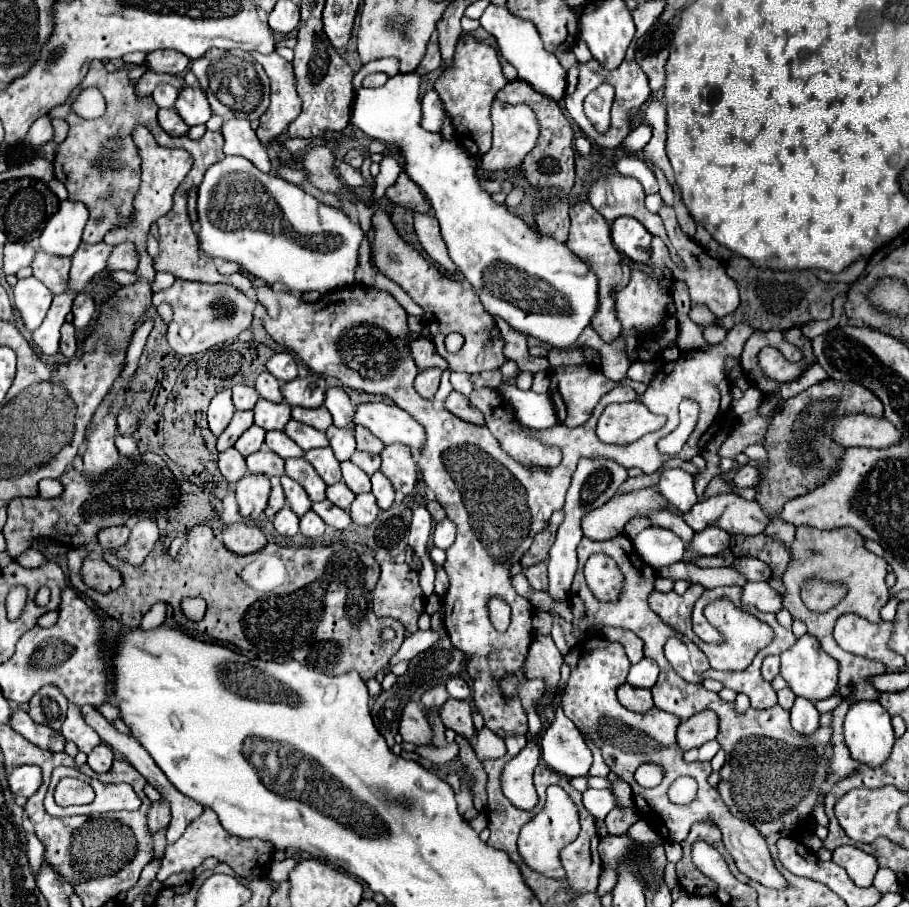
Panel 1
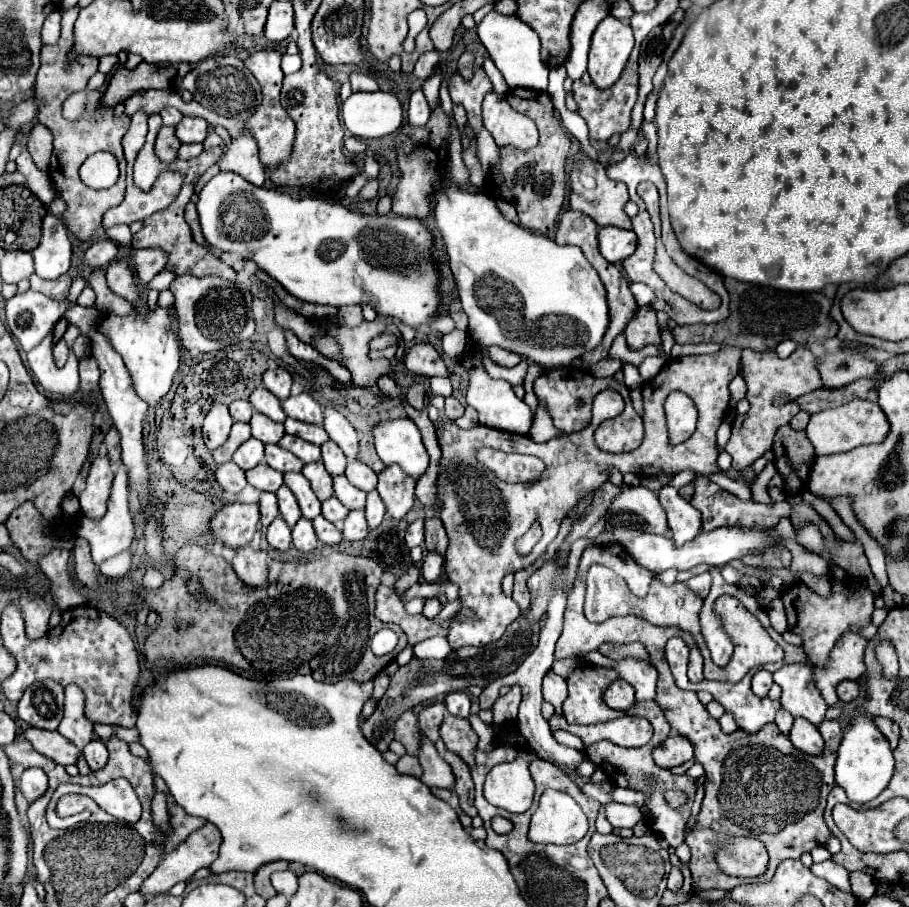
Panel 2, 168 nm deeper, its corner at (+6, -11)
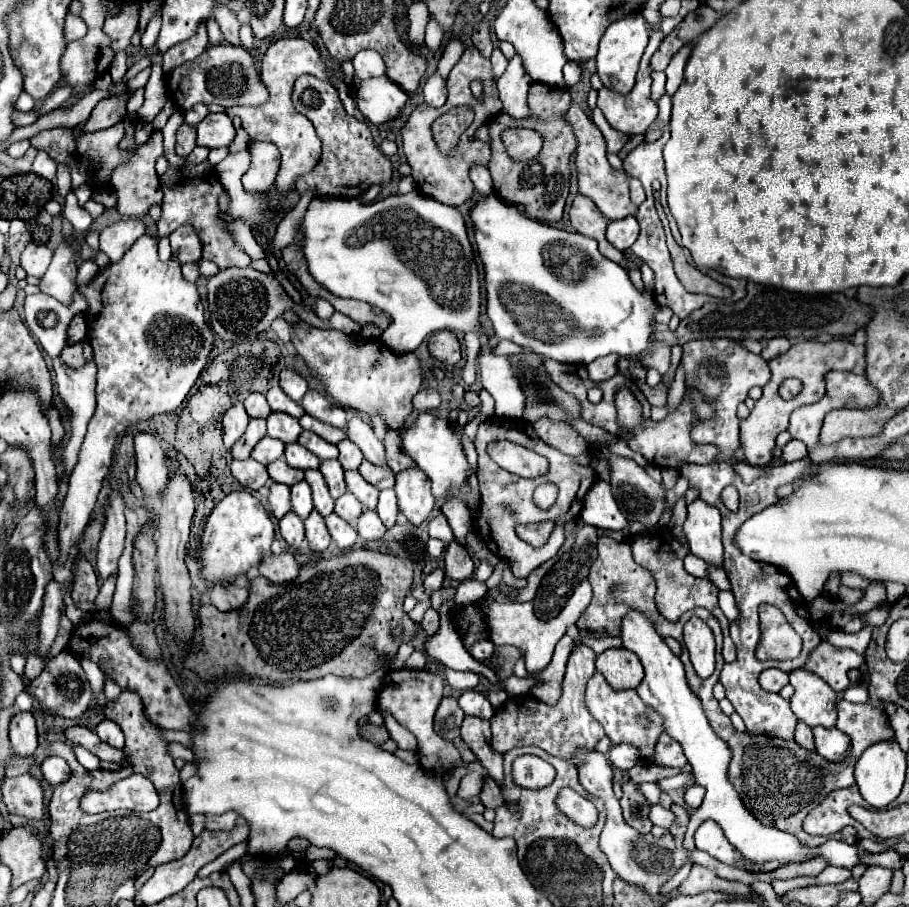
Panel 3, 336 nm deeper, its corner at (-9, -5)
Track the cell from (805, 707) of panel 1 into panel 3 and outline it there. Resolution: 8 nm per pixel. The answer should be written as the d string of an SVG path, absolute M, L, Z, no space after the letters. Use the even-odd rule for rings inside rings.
M815 727L813 737L817 753L823 755L827 761L841 761L849 751L849 737L837 727Z

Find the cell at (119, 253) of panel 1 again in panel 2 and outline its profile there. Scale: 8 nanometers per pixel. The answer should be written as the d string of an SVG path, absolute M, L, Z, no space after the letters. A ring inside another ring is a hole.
M136 249L132 253L132 267L142 283L152 281L168 263L168 253L160 249Z

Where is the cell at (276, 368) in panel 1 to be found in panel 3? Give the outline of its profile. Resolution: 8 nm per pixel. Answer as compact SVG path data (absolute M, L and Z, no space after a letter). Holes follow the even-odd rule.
M283 369L281 371L281 389L293 399L293 401L301 401L301 397L305 395L305 391L307 391L307 381L305 381L305 377L301 377L297 371L293 371L293 369Z

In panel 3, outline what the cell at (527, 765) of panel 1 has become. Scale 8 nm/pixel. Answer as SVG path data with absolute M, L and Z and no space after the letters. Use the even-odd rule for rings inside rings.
M523 755L513 761L513 783L523 789L543 789L555 779L555 769L533 755Z

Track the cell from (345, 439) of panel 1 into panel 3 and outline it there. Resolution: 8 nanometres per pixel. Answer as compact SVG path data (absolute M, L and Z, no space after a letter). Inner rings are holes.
M349 439L337 443L337 447L339 447L339 463L343 465L343 469L359 469L363 461L363 453Z

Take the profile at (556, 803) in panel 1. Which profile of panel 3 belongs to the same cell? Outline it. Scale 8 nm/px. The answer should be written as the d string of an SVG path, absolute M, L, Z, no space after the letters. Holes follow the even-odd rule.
M565 787L565 789L559 791L559 795L557 795L557 799L555 799L555 805L557 805L557 809L559 809L563 815L567 815L573 823L577 823L577 825L581 825L581 827L585 827L585 829L591 829L591 827L595 827L595 823L597 823L597 817L599 817L599 815L597 815L595 805L593 805L587 797L575 793L575 791L569 789L569 787Z

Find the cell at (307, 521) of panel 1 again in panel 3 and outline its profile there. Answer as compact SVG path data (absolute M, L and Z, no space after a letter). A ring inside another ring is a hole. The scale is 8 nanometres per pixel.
M315 509L305 519L305 537L307 537L313 551L325 551L331 543L331 535L327 531L325 519Z

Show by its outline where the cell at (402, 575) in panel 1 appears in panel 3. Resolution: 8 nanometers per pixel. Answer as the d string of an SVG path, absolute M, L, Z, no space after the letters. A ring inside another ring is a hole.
M429 609L429 611L425 613L425 617L423 617L423 621L421 621L421 629L423 629L429 637L433 637L433 635L439 631L439 613L437 613L435 609Z

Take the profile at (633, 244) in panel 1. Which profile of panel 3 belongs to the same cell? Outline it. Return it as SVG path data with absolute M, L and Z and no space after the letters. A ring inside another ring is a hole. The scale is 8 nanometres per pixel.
M625 217L619 221L611 221L607 227L607 241L615 245L619 251L627 251L639 235L639 225L635 217Z

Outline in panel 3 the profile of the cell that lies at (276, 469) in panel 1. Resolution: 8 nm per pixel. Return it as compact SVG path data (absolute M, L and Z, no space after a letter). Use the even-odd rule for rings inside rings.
M277 459L273 463L267 465L267 471L269 471L269 477L275 481L275 483L283 483L283 485L295 485L303 479L303 471L299 469L293 469L285 463L285 459Z

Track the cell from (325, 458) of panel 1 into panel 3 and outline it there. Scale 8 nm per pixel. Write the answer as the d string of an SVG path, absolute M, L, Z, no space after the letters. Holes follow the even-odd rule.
M337 459L321 461L319 471L323 473L323 477L325 477L325 481L327 481L327 487L329 487L333 499L341 497L341 495L347 491L347 487L345 487L345 479L343 479L343 467L339 465Z

